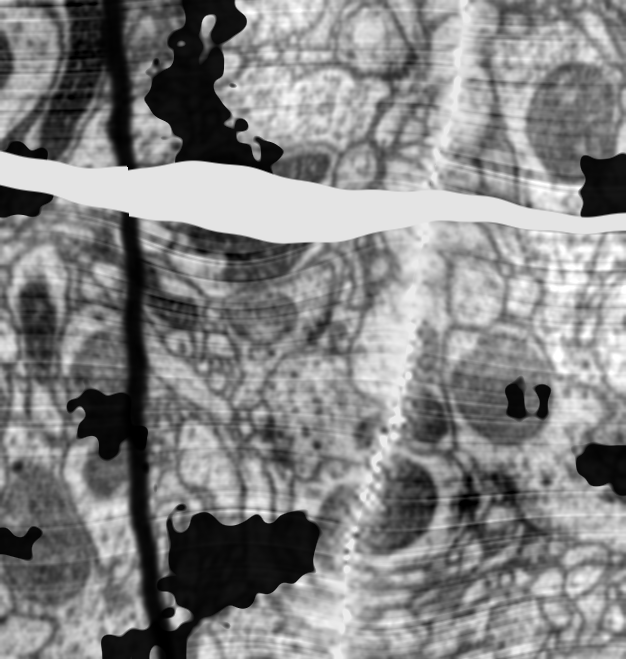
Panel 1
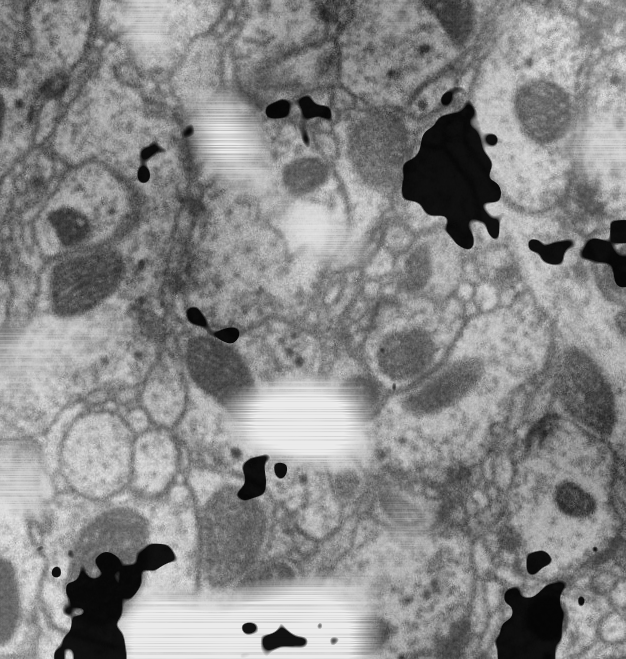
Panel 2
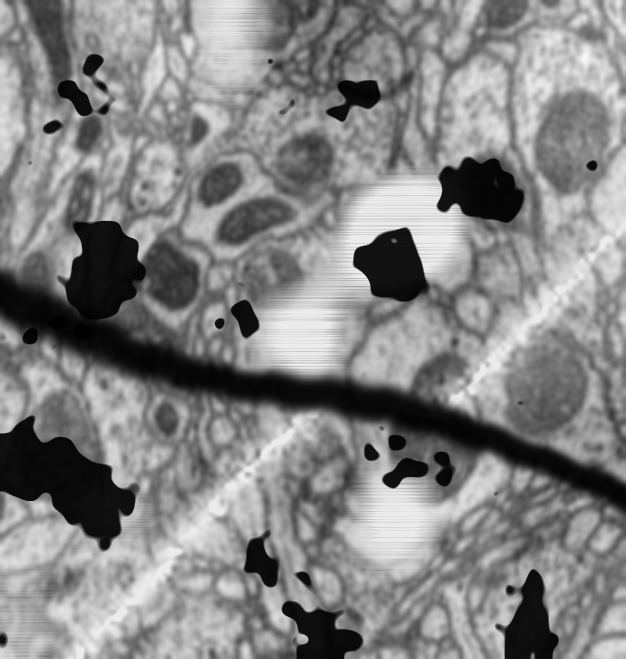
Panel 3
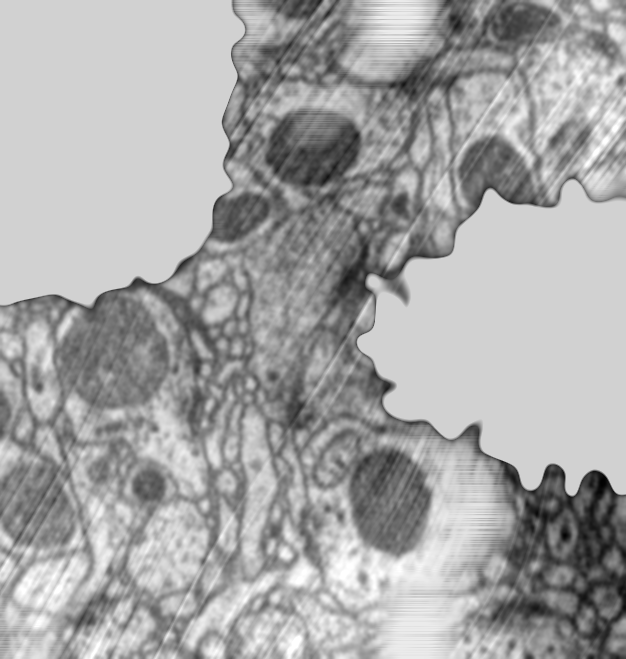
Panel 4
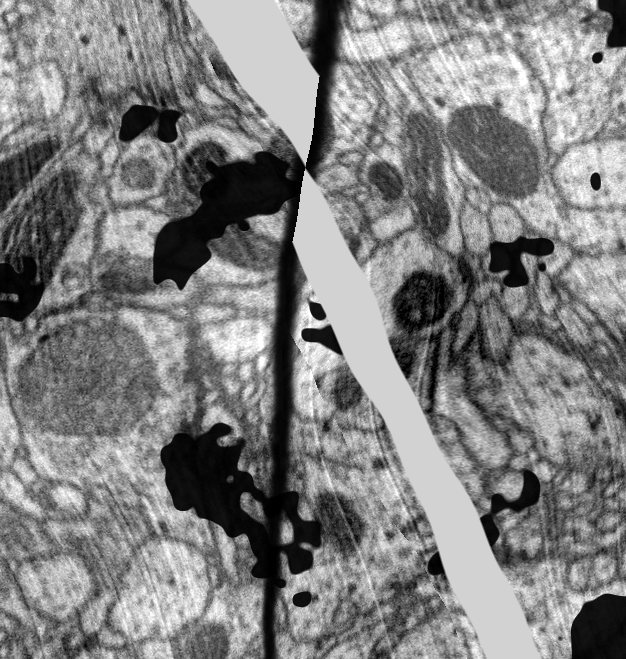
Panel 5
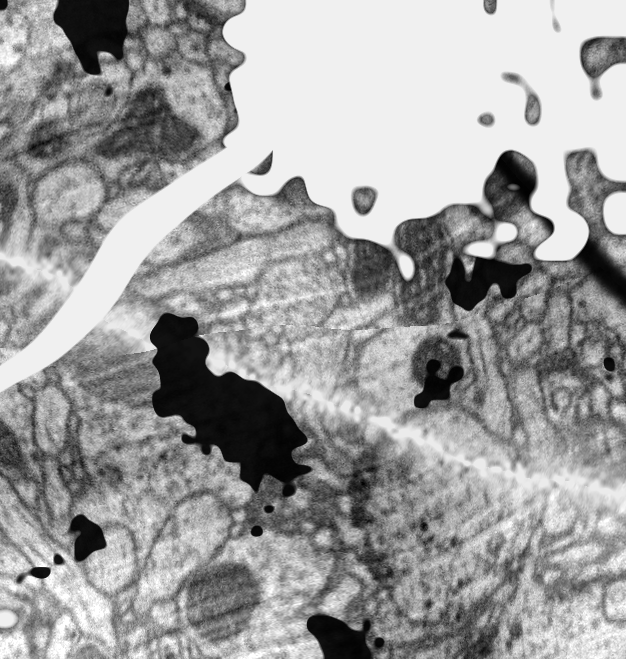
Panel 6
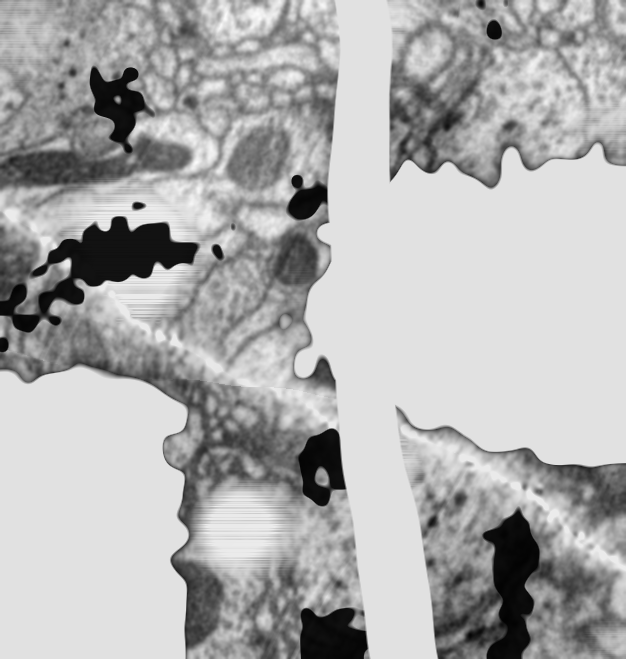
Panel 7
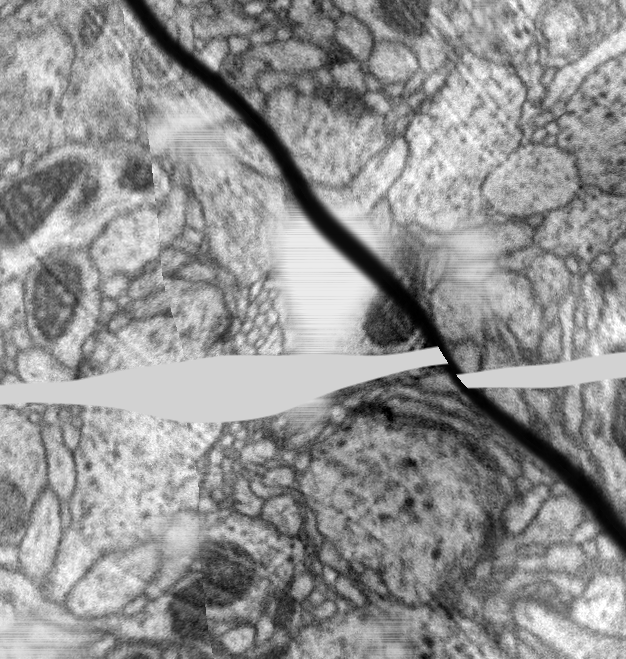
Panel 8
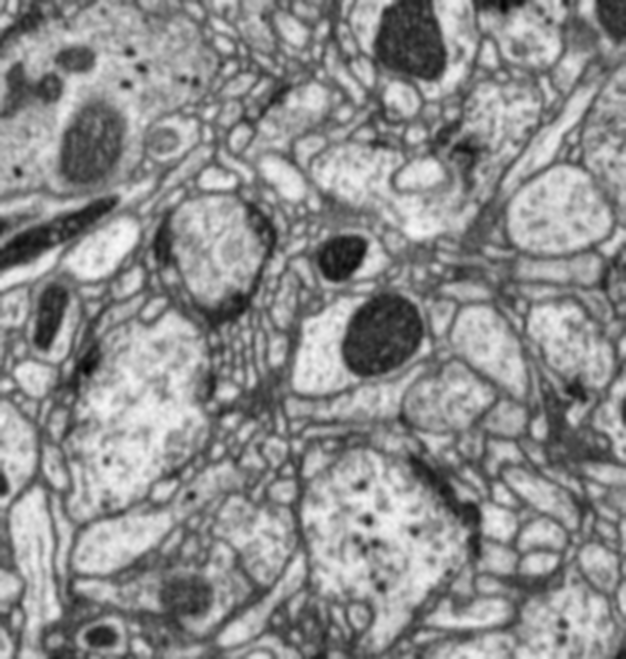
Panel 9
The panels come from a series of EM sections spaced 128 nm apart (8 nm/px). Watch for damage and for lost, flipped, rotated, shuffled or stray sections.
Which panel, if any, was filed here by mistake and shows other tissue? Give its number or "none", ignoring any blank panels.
2

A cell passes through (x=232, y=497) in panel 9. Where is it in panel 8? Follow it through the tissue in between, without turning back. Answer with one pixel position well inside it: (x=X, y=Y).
(x=281, y=511)

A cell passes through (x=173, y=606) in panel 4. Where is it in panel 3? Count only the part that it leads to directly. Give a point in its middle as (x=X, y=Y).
(x=222, y=543)

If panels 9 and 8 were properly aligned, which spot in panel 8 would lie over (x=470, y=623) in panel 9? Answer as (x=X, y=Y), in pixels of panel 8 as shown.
(x=488, y=610)

